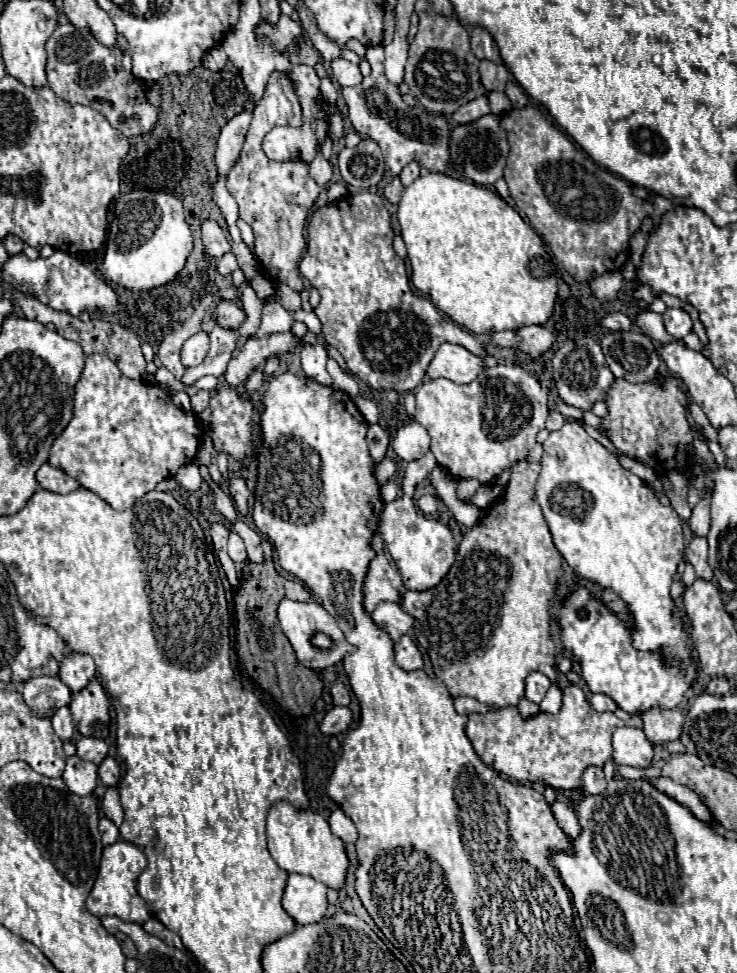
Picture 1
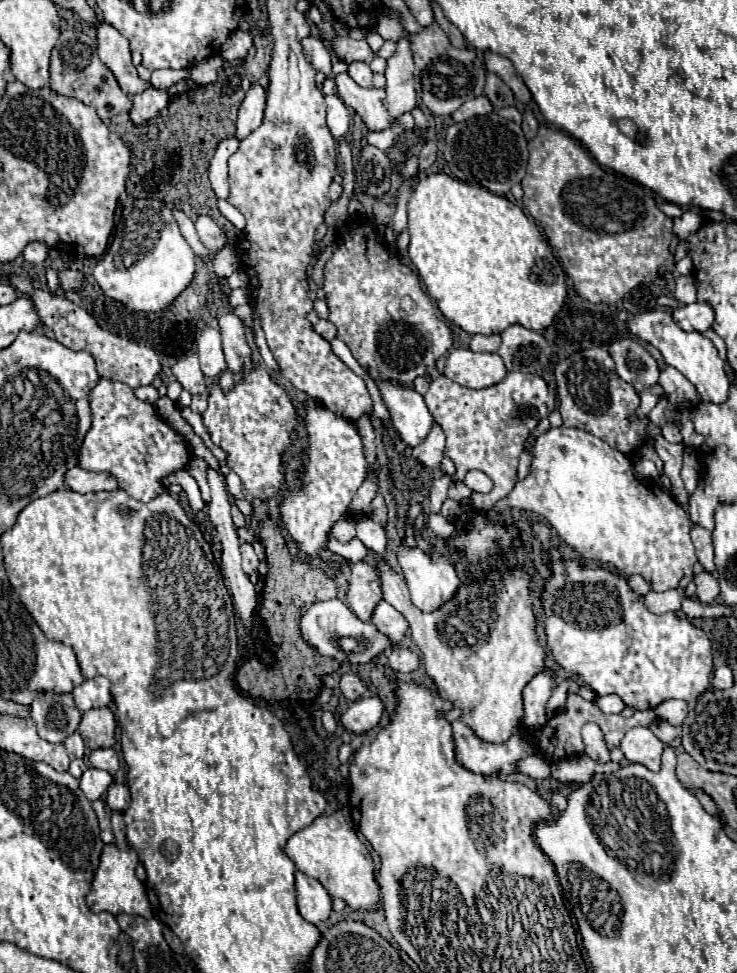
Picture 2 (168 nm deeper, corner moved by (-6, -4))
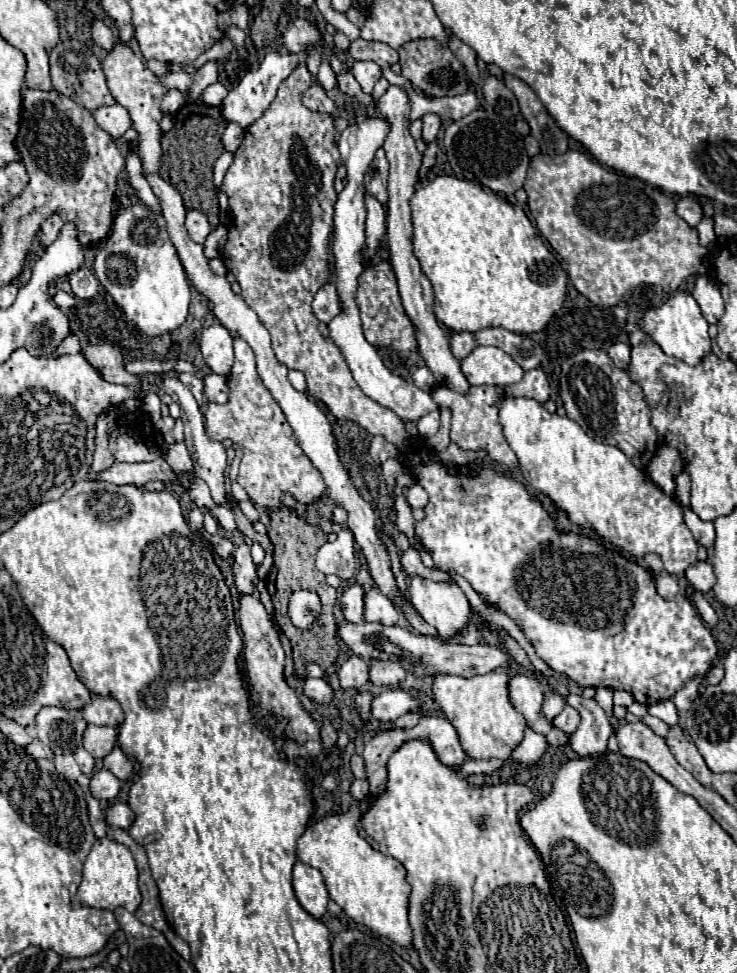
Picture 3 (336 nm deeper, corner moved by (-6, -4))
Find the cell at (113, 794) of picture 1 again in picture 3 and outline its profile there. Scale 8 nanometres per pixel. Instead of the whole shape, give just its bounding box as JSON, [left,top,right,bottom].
[108,828,170,932]

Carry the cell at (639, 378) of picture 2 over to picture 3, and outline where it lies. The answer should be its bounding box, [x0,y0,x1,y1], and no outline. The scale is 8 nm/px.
[608,342,630,370]

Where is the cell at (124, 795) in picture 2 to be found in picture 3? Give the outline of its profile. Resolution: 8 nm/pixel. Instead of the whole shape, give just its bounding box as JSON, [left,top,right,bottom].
[106,802,134,830]

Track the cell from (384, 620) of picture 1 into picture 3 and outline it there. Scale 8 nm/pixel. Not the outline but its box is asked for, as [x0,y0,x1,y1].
[364,588,398,626]

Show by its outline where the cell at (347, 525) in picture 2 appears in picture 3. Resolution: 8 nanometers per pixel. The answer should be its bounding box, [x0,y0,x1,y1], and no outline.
[316,528,358,580]

